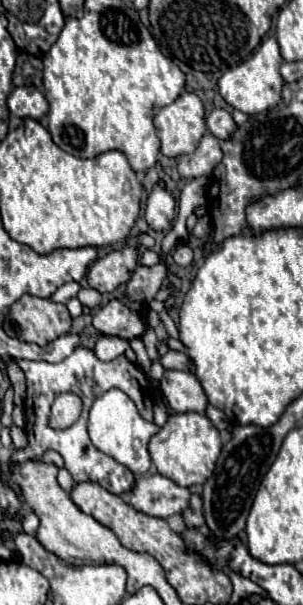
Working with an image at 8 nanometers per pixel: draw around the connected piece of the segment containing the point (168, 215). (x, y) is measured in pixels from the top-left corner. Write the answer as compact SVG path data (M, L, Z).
M157 181L153 191L147 197L145 219L151 229L155 231L169 231L175 219L175 199L167 191L163 181Z

